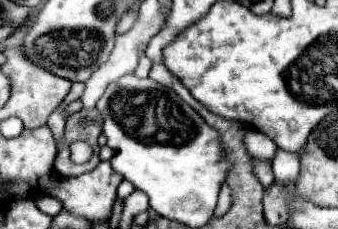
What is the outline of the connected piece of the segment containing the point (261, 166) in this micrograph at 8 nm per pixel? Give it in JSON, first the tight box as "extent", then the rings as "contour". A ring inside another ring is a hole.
{"extent":[251,159,273,187],"contour":[[[251,159],[251,165],[253,165],[253,175],[259,179],[259,183],[263,187],[269,187],[273,183],[273,175],[271,175],[271,163],[267,161],[261,161],[261,159]]]}

